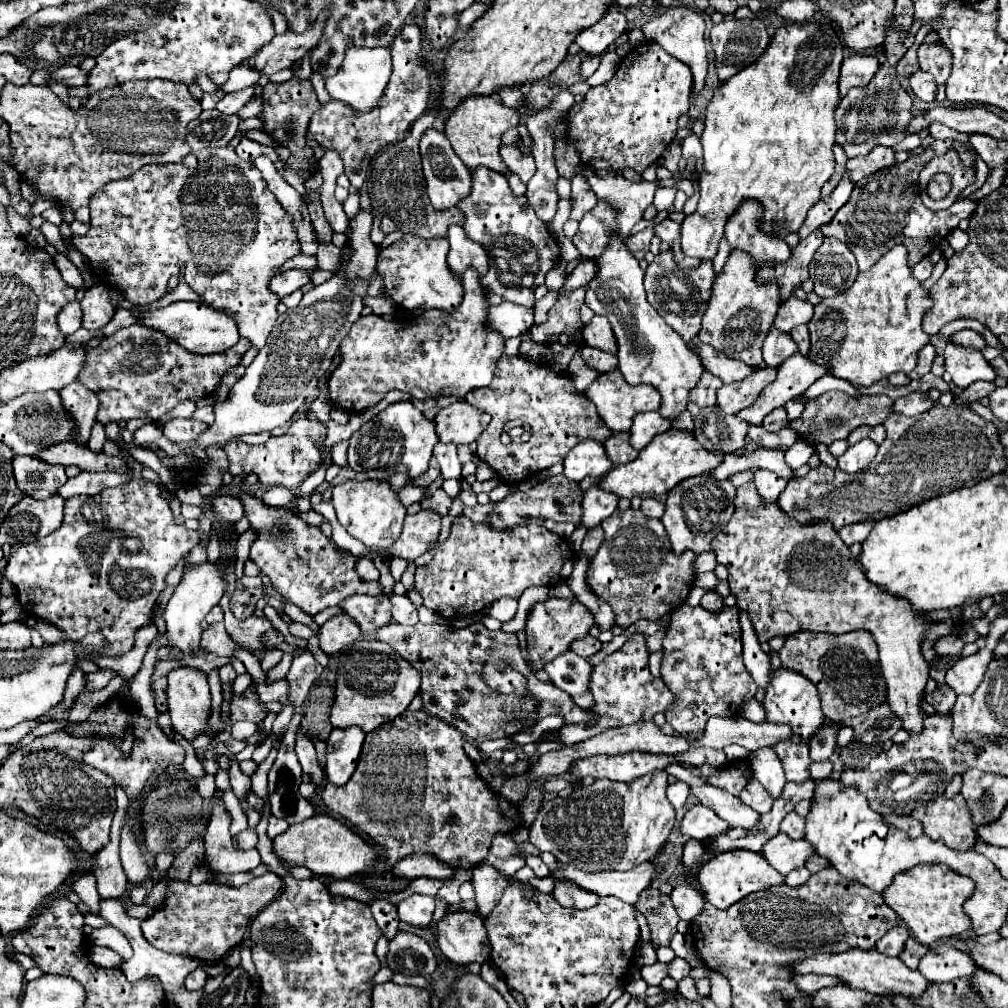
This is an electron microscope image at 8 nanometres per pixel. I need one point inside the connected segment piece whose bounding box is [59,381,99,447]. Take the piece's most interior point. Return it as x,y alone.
80,404

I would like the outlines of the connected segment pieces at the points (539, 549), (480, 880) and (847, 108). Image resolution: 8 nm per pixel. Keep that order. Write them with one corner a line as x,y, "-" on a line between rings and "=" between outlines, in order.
455,517
451,523
451,533
443,545
439,545
435,557
427,563
417,567
415,571
415,591
421,593
425,599
425,607
443,615
445,619
457,615
473,615
487,609
493,601
501,597
519,599
519,595
531,585
545,585
553,587
563,583
573,571
573,551
567,539
547,531
543,525
535,523
521,523
513,529
513,533
501,533
487,525
475,525
467,517
=
483,863
473,869
473,889
475,889
475,903
477,903
477,913
479,917
489,917
493,907
499,903
499,897
503,895
503,889
507,883
515,881
513,877
501,875
495,867
=
895,29
887,35
887,45
885,45
885,65
875,73
875,77
865,85
863,89
851,89
835,109
835,121
837,121
837,145
845,149
847,157
853,159
857,155
869,153
877,145
895,145
897,141
905,139
905,125
911,119
911,107
913,101
905,93
905,87
899,85
895,65
901,59
901,55
907,49
899,45
899,35

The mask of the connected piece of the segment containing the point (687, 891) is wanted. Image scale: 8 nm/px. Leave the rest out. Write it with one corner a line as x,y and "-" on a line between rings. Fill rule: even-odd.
679,883
673,893
671,901
675,911
679,913
679,919
683,921
693,921
701,911
703,911
703,897
697,889
693,889
689,883

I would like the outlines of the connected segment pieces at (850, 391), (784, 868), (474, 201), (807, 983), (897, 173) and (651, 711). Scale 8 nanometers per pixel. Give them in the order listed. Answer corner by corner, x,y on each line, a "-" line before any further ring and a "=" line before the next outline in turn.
824,375
805,391
803,399
805,399
805,403
807,403
809,400
832,390
843,391
854,398
861,396
855,386
849,383
849,381
835,378
831,375
=
785,833
775,835
773,839
769,839
763,849
761,855
767,859
767,863
777,869
779,875
789,875
793,869
803,867
805,859
811,857
811,847
807,845
807,841
791,841
785,837
=
491,169
471,171
473,189
467,201
459,201
459,209
465,213
465,233
471,241
483,245
489,257
489,271
481,277
481,287
485,287
487,303
497,305
503,301
513,301
517,305
535,305
535,287
545,281
545,273
557,263
559,247
555,237
549,233
547,225
535,215
525,195
519,199
509,189
503,175
=
799,975
799,977
793,977
793,983
803,989
805,993
815,993
823,987
831,987
831,985
839,985
835,981
835,977
819,977
819,975
=
955,139
933,141
925,149
923,155
911,155
905,163
899,163
899,165
893,165
893,167
887,167
887,169
881,169
879,173
875,173
873,175
873,179
877,181
875,191
867,189
867,181
855,183
847,205
843,205
837,211
837,215
833,217
833,221
829,225
823,225
823,229
821,229
823,235
843,241
857,257
859,271
871,269
877,263
877,259
881,255
885,255
893,245
907,247
911,267
915,263
919,263
923,257
927,257
931,253
931,249
935,249
939,245
939,239
947,237
947,233
957,227
957,221
971,217
971,213
975,211
975,205
977,205
971,199
957,201
955,205
951,205
951,209
943,211
941,219
939,219
939,211
931,211
919,201
919,189
917,189
919,171
931,157
945,153
949,149
949,145
955,145
955,149
959,149
959,155
963,157
963,161
967,161
967,165
975,167
975,151
965,149
959,141
955,141
=
635,633
619,651
607,655
605,661
595,665
593,677
591,677
591,693
595,699
593,709
599,713
599,729
591,729
591,725
575,723
575,725
565,725
557,729
555,733
543,733
539,741
555,741
563,745
573,745
587,737
593,737
595,733
601,733
603,729
623,727
637,721
651,721
655,713
667,709
667,705
671,705
675,695
667,689
667,685
663,685
663,679
655,679
649,673
649,663
647,663
649,651
645,647
645,639
647,635

